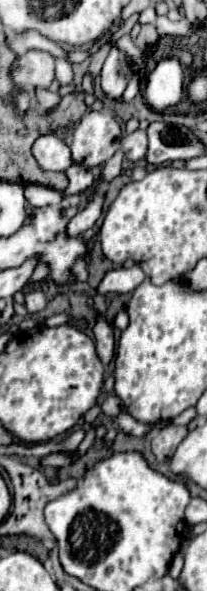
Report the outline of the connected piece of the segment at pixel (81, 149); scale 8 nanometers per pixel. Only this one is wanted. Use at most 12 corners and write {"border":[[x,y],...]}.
{"border":[[87,111],[73,127],[73,163],[103,165],[121,127],[105,111]]}

